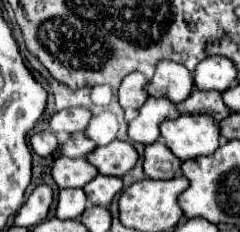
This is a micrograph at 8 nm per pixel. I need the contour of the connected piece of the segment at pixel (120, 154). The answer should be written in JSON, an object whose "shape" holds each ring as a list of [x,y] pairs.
{"shape":[[[113,140],[107,146],[99,146],[95,148],[87,160],[99,170],[99,174],[107,174],[107,176],[125,176],[139,160],[137,150],[133,148],[131,142],[121,142],[121,140]]]}

